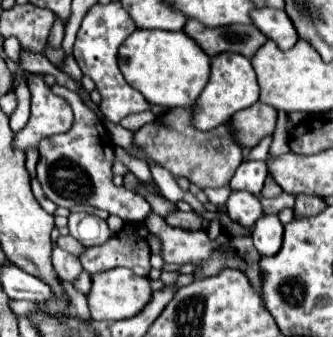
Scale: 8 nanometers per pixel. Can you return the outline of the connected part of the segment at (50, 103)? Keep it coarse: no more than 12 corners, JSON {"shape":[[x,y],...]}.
{"shape":[[44,75],[28,77],[32,117],[16,147],[66,133],[74,115]]}

